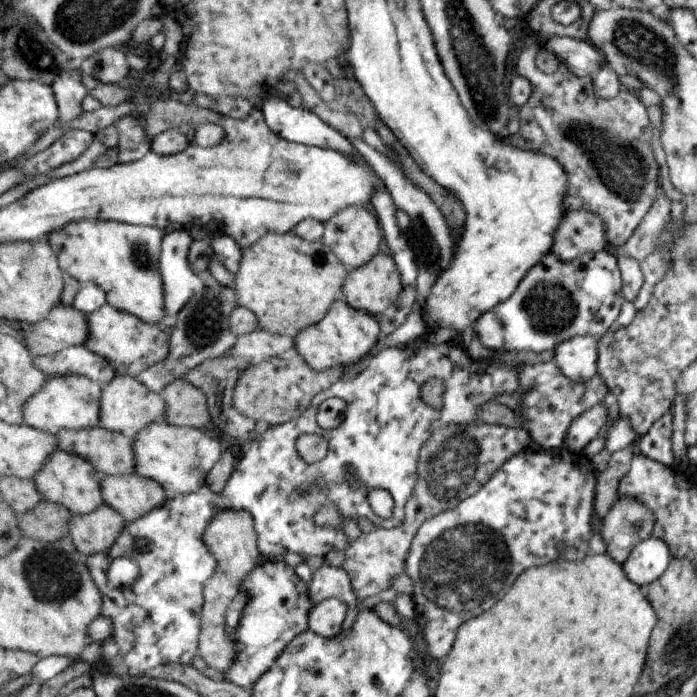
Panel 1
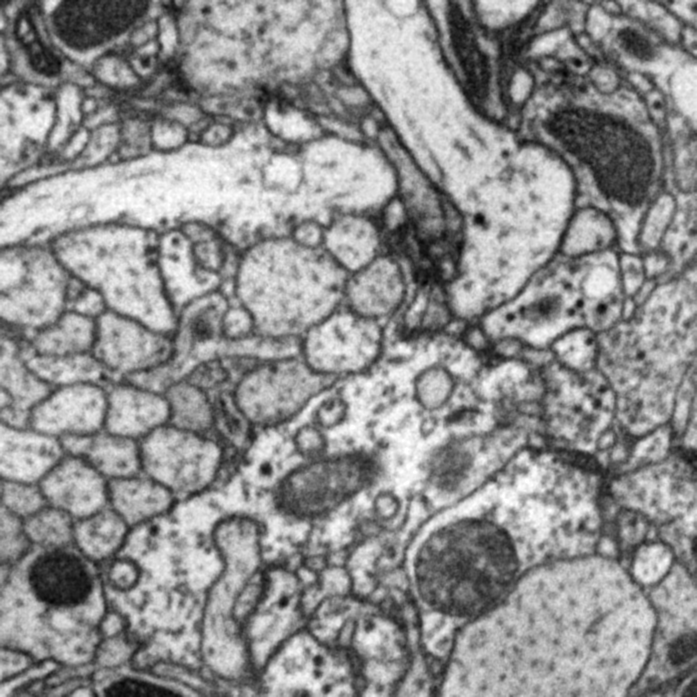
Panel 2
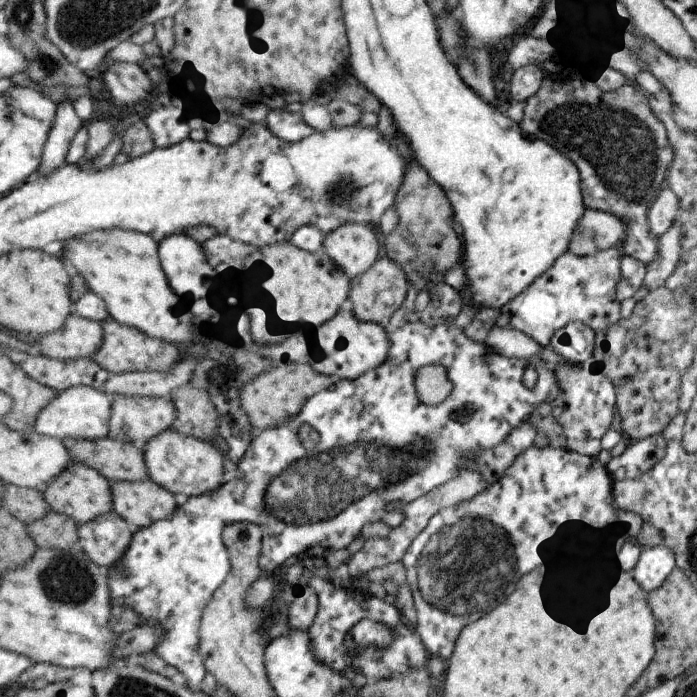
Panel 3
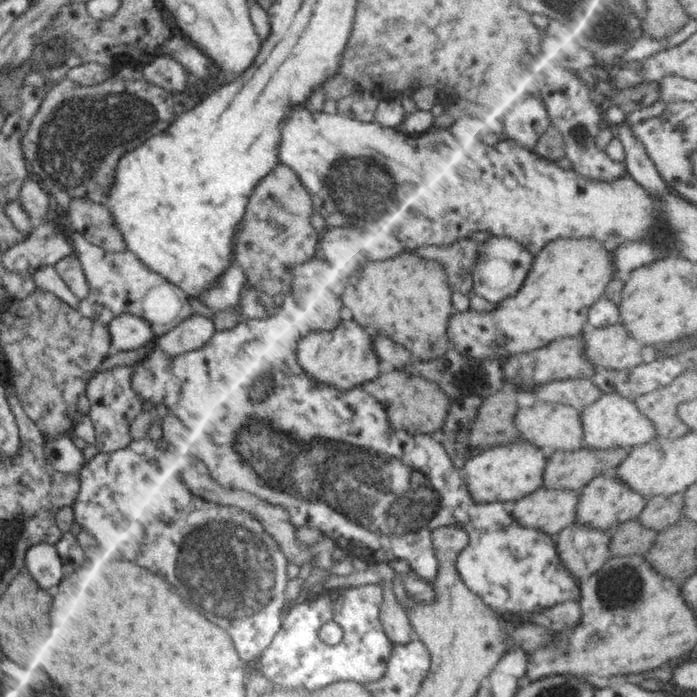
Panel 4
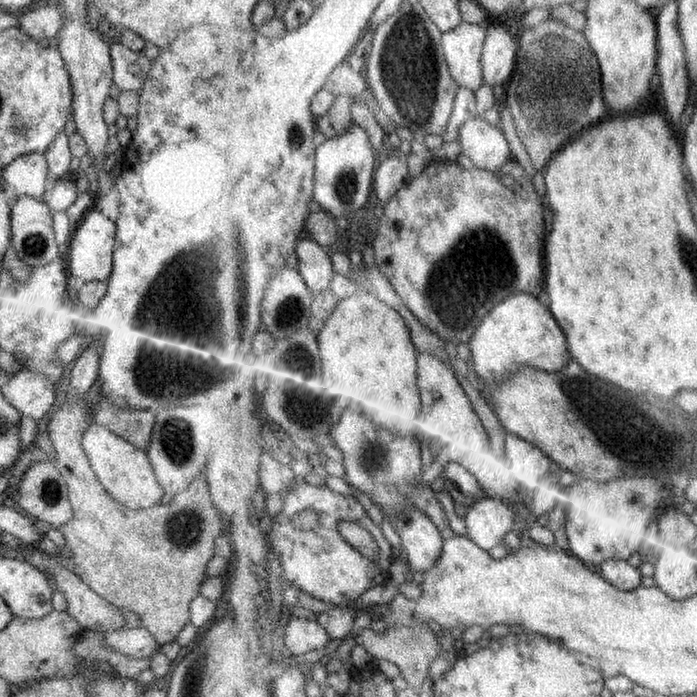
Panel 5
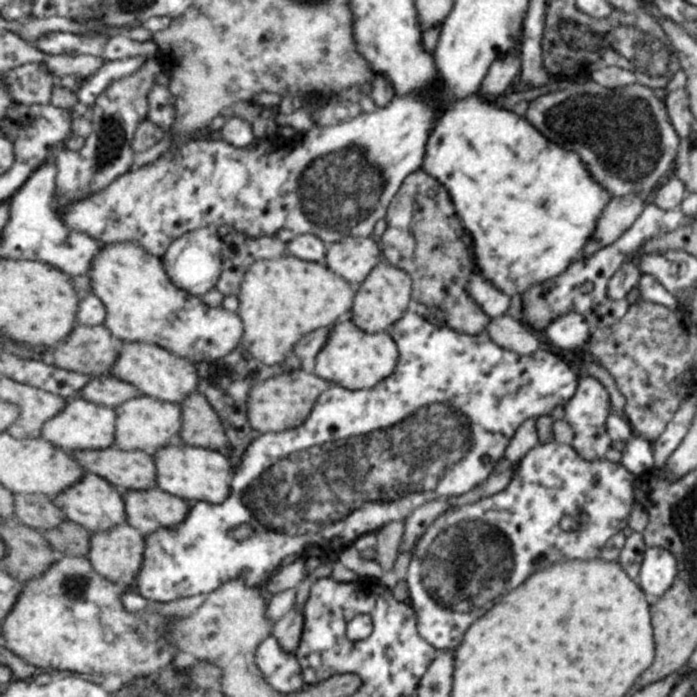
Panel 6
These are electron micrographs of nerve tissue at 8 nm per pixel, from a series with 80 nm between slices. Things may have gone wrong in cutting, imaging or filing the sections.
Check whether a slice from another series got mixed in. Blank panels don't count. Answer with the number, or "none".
5

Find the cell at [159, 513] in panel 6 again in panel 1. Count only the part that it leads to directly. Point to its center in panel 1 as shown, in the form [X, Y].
[133, 496]

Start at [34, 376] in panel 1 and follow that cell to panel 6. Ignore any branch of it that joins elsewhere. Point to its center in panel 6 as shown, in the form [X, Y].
[38, 406]

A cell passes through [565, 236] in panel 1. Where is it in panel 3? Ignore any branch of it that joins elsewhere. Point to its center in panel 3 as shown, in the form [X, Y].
[597, 231]

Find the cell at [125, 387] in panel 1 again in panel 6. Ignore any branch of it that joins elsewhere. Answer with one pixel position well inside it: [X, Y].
[147, 424]

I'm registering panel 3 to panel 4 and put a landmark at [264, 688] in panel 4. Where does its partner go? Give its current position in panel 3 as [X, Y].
[428, 684]

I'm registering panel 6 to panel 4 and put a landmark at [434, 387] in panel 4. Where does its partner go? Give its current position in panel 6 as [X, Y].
[258, 383]

